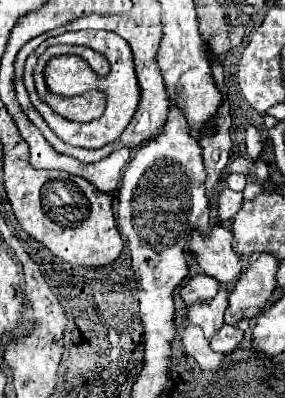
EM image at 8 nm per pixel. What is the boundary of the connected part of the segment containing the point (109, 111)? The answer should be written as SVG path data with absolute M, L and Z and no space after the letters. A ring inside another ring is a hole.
M71 31L71 33L63 33L59 37L51 37L51 45L61 45L61 43L75 43L75 45L85 45L85 47L91 47L93 51L101 53L105 59L109 59L109 65L111 65L111 73L105 77L107 79L107 109L105 109L105 115L99 117L97 121L89 121L89 123L75 123L75 121L69 121L69 119L63 119L61 115L55 115L51 111L51 107L47 107L47 103L43 103L35 91L35 83L33 83L33 69L35 69L35 63L37 63L37 57L39 53L31 53L27 63L25 63L25 87L29 91L29 97L31 97L31 103L33 107L41 113L41 117L49 123L49 127L55 131L55 135L69 143L69 145L75 145L75 147L85 147L85 149L99 149L115 139L121 137L121 133L125 131L125 127L129 125L137 105L139 105L139 99L141 99L141 89L137 85L137 79L133 75L133 55L131 55L131 49L129 45L123 41L123 37L115 35L115 33L109 33L109 31Z

